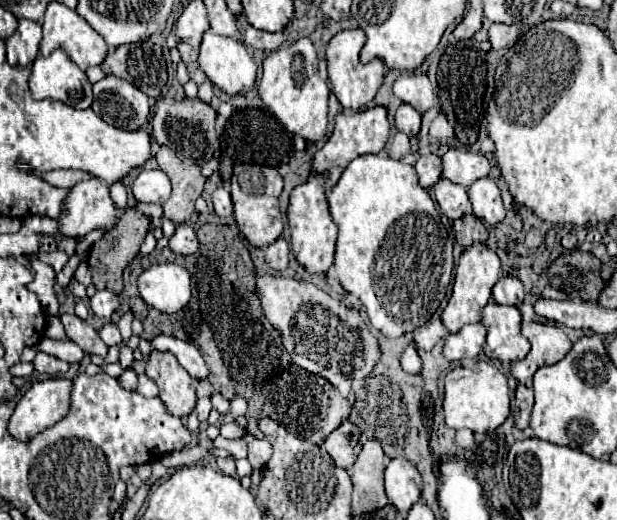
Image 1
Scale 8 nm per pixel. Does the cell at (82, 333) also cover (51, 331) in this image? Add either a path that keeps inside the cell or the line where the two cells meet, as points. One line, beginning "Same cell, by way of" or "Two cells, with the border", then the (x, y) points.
Two cells, with the border (60, 316), (68, 340)

